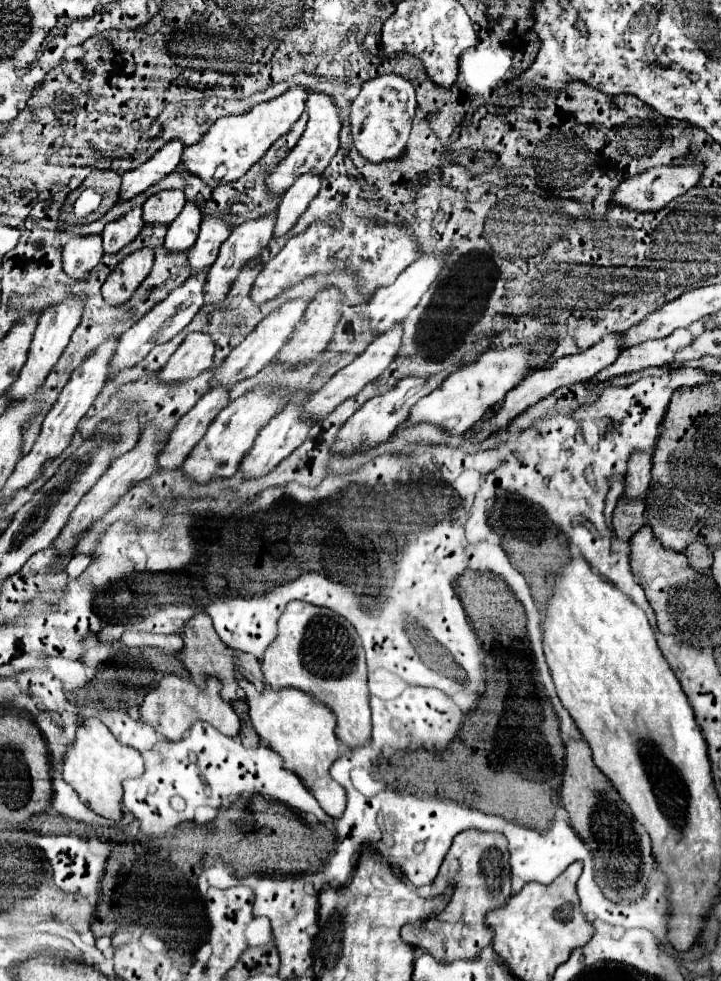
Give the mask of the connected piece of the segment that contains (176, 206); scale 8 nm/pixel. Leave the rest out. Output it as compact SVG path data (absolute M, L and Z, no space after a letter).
M178 189L152 195L142 207L142 221L146 225L170 225L180 215L184 203L184 193Z

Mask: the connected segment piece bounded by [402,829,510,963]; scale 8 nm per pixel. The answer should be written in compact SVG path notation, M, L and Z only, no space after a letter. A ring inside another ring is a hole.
M468 829L456 835L440 867L440 873L432 883L432 897L442 895L450 885L454 887L454 893L442 913L402 927L402 941L408 941L410 947L424 949L436 961L444 963L474 959L484 947L492 943L492 931L484 925L484 917L510 899L510 863L506 837L500 833L482 833L476 829Z

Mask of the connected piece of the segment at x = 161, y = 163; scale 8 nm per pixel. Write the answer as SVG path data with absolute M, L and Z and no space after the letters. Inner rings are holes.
M170 141L158 153L154 153L154 157L148 159L144 165L124 173L118 201L130 201L132 197L144 193L150 185L160 183L168 173L172 173L178 167L182 149L184 145L180 141Z

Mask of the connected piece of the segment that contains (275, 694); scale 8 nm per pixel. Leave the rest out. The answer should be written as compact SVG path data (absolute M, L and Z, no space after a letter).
M242 675L236 679L246 693L250 719L256 733L268 743L270 749L274 749L284 759L284 767L288 767L304 781L304 785L310 789L310 793L314 793L314 797L320 801L322 809L330 817L334 819L342 817L346 807L346 791L328 773L332 763L344 751L342 743L336 739L336 733L334 733L334 727L336 727L334 713L322 703L310 701L310 697L298 689L280 689L280 691L264 689L262 693L258 693L256 687L248 683Z

